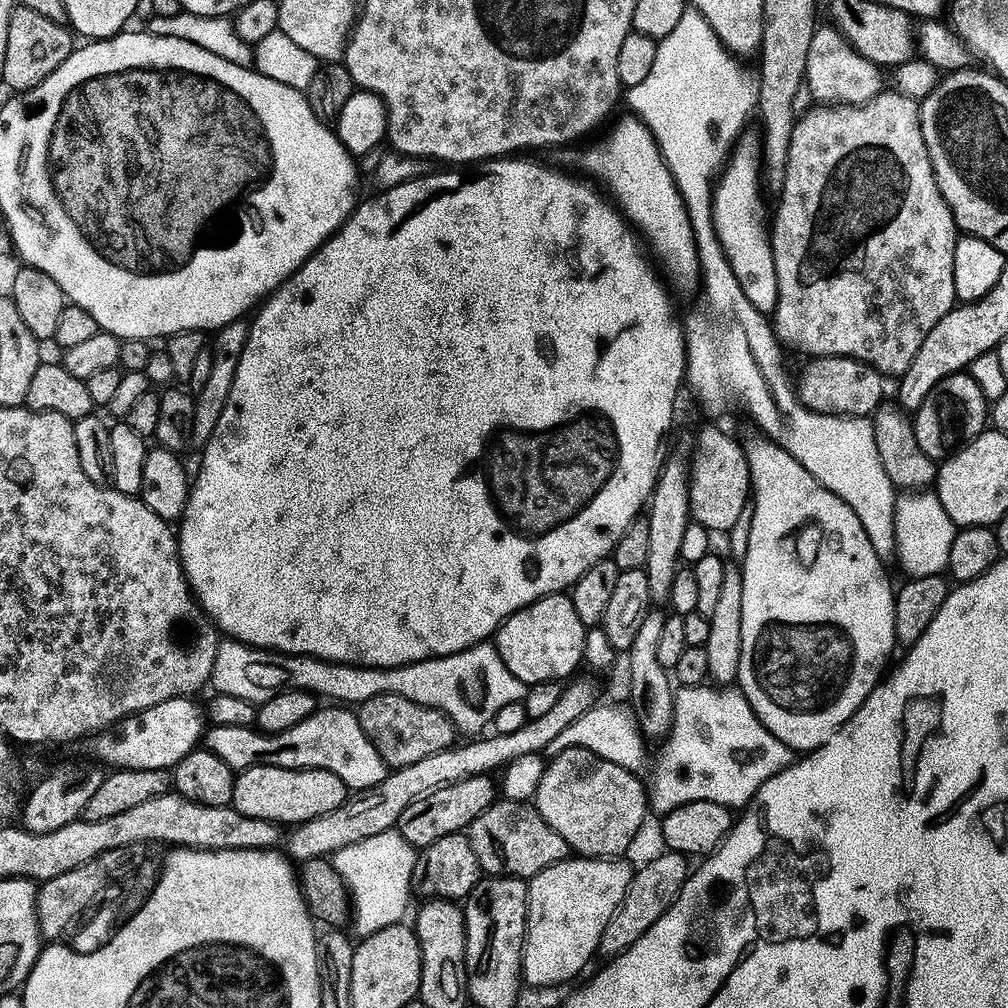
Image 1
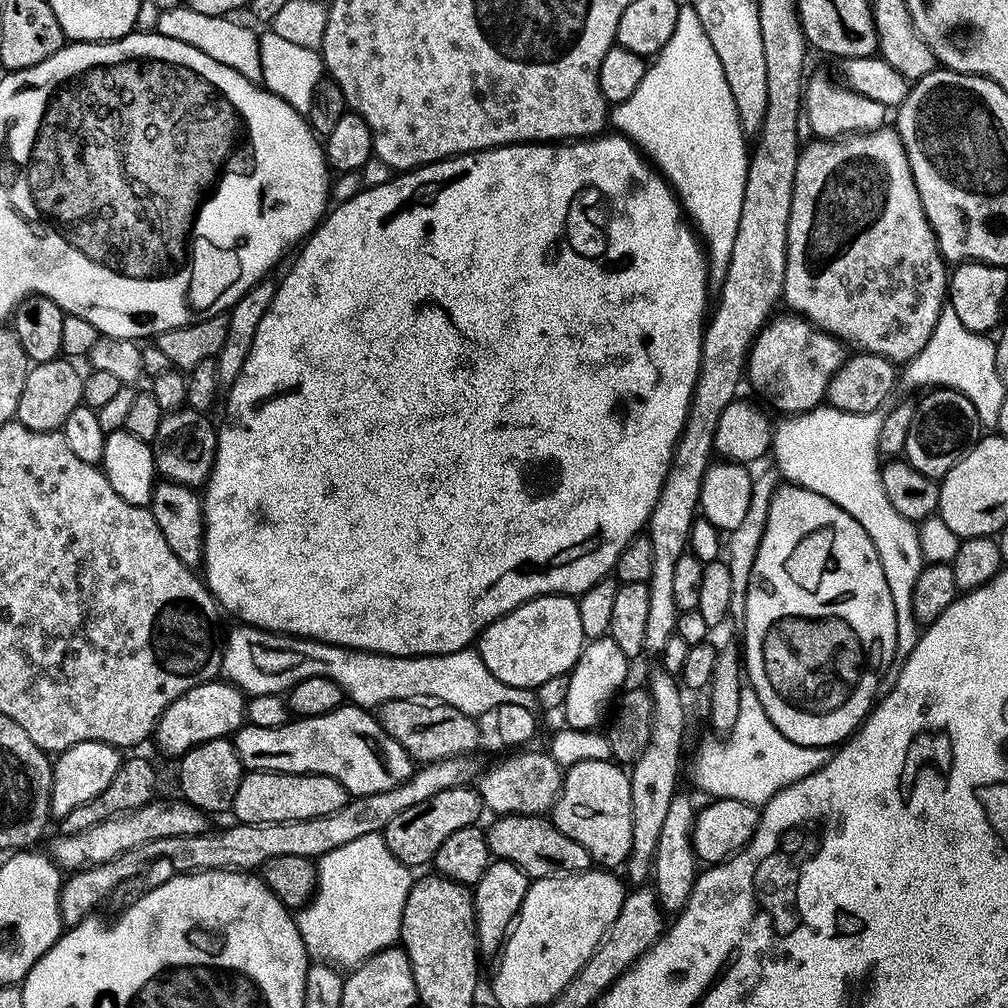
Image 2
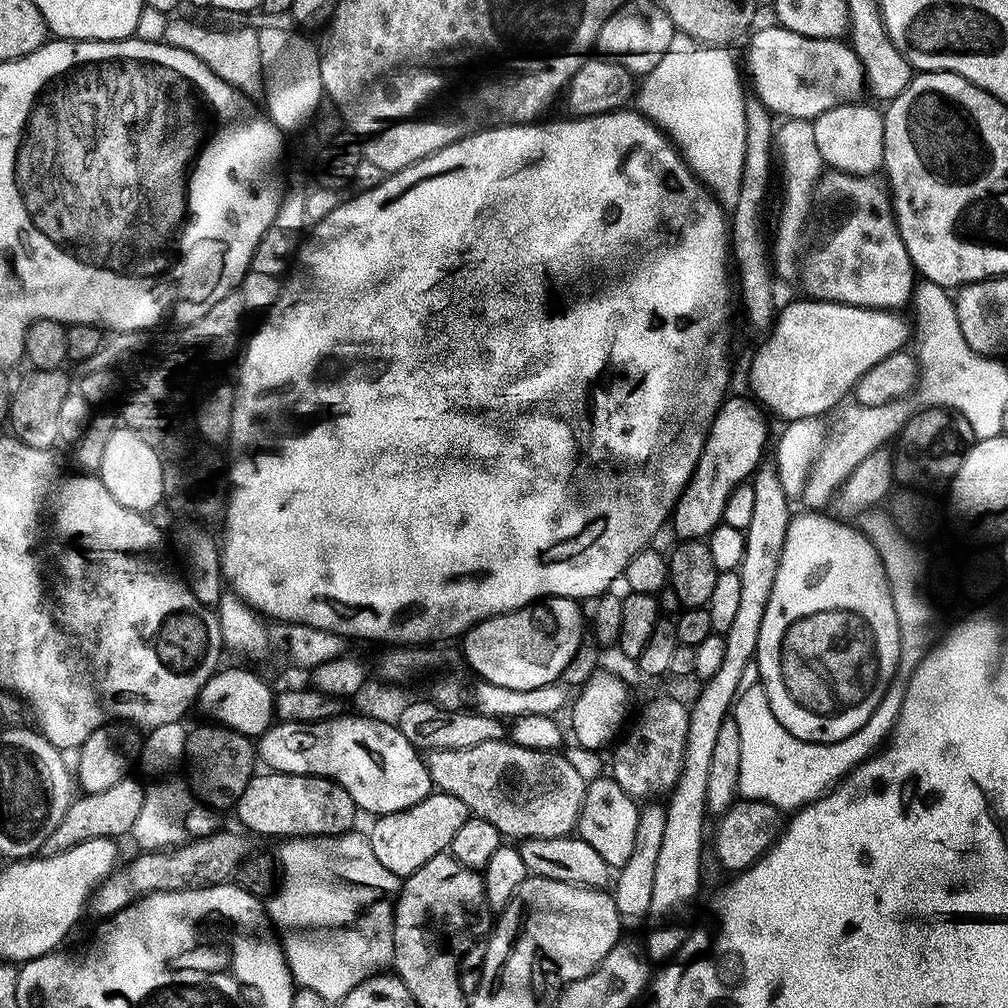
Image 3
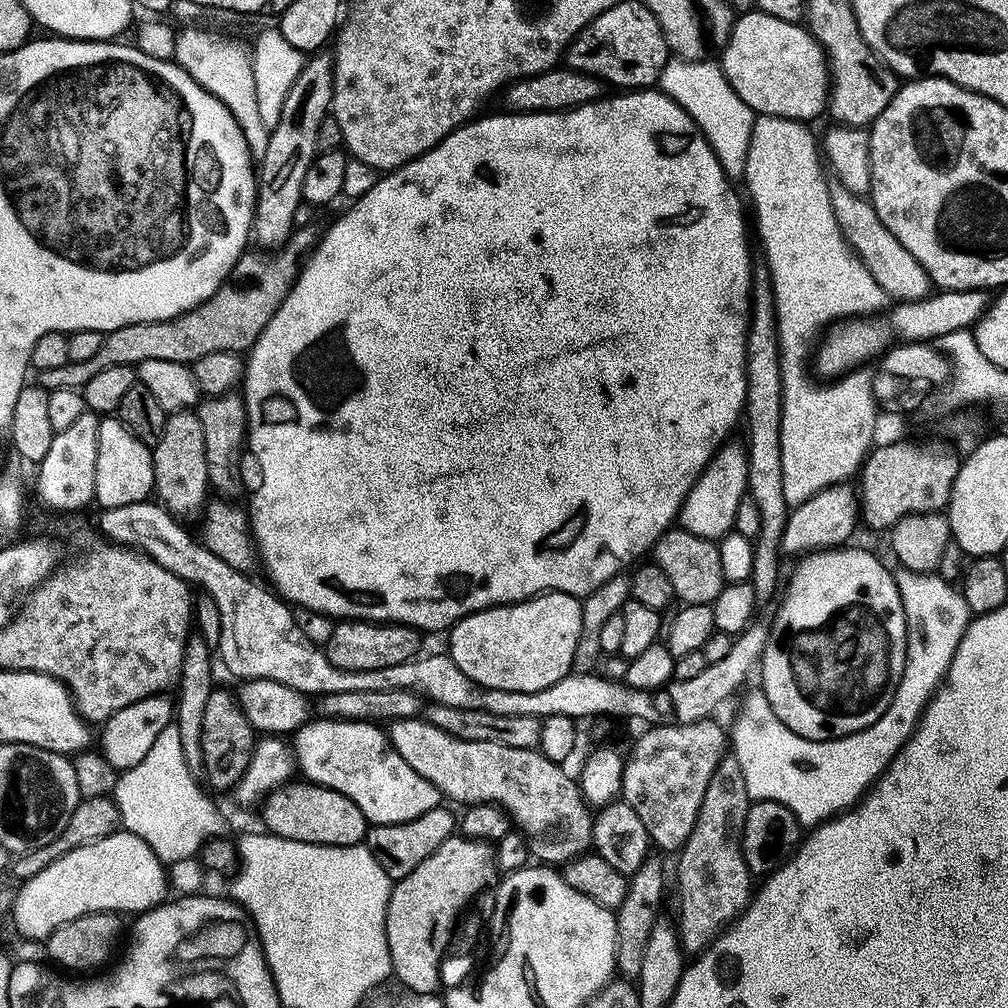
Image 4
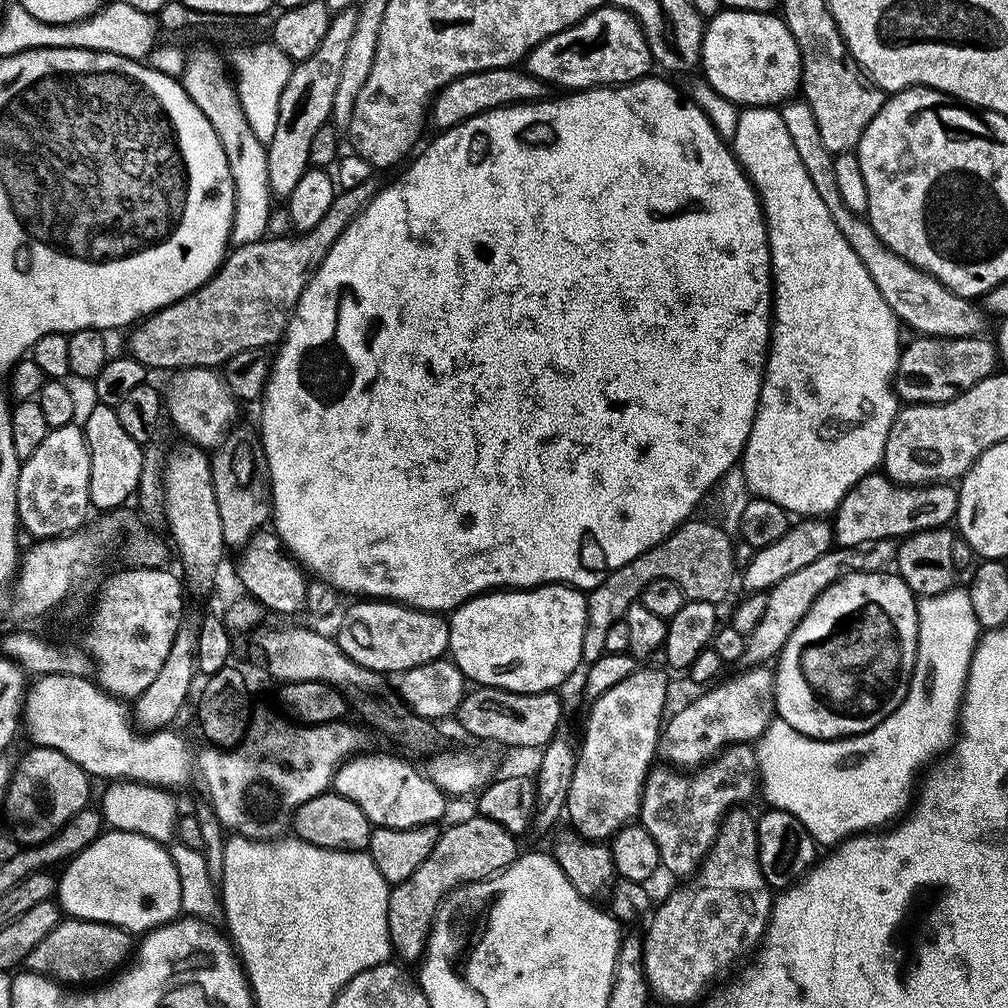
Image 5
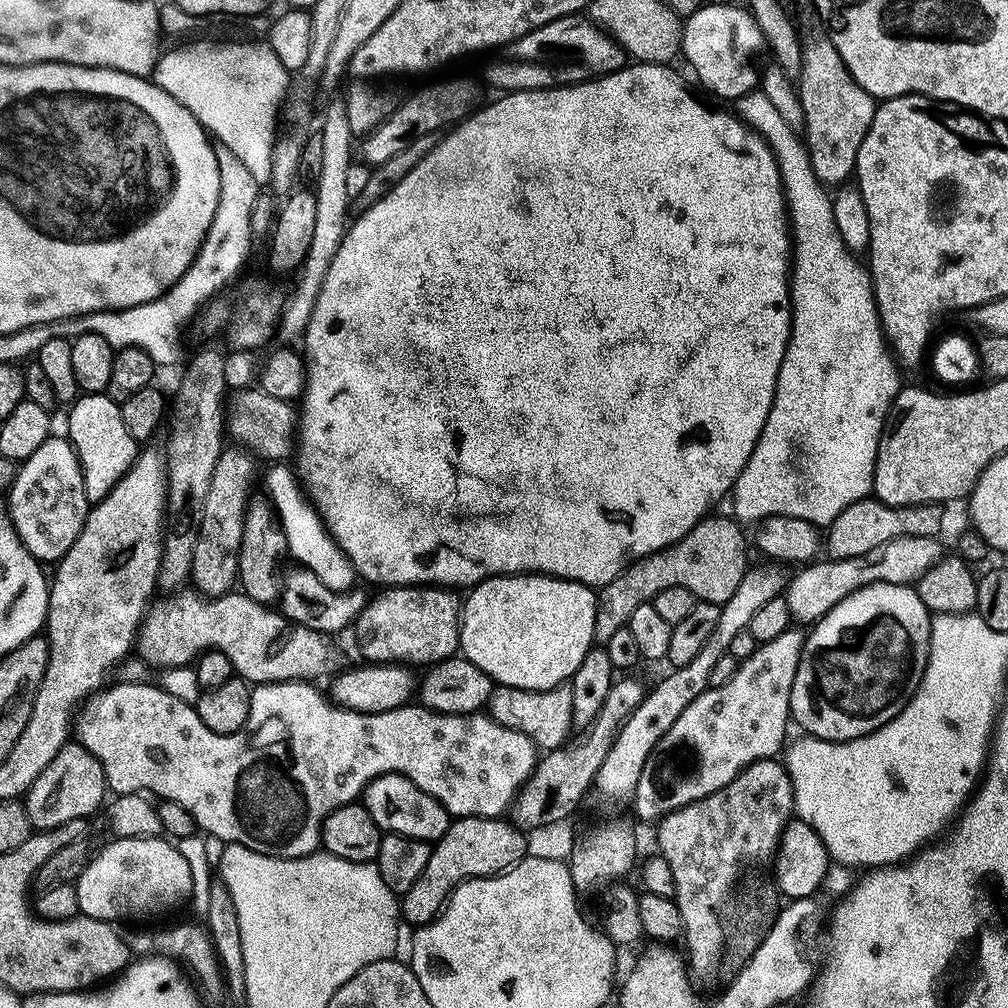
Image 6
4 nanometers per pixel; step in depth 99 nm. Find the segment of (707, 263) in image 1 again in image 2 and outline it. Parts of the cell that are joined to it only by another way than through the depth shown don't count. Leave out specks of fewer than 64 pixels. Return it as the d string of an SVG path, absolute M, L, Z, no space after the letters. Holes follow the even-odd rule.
M691 6L681 7L674 34L670 34L670 42L666 42L662 51L657 52L648 64L648 73L642 78L642 86L638 86L638 90L634 90L626 102L611 109L610 120L613 125L616 123L615 131L637 145L660 175L672 185L681 209L703 240L709 281L723 283L733 256L738 218L742 218L750 144L740 124L730 86L726 86L722 62L718 62L718 54L714 54L714 46L710 46L710 38L706 38L706 30ZM831 406L812 408L808 412L788 414L780 421L776 420L770 449L771 455L776 455L775 467L785 481L830 498L830 502L846 510L846 514L860 523L862 530L870 534L874 550L878 550L878 562L882 562L882 574L886 574L886 586L890 586L896 615L896 649L880 683L881 693L888 692L894 682L898 682L898 674L902 674L906 658L910 658L920 640L922 628L914 618L912 599L914 582L918 582L918 574L926 563L919 527L902 518L902 514L890 506L886 490L882 490L880 431L883 421L883 411L850 414Z

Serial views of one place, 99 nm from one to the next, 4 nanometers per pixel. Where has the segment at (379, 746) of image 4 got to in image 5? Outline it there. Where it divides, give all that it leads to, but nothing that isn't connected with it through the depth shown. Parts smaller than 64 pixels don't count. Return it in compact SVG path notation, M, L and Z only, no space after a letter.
M357 754L345 760L336 771L334 790L339 796L350 798L366 814L368 823L377 828L417 828L420 824L436 824L444 816L445 793L423 771L396 756L368 756Z

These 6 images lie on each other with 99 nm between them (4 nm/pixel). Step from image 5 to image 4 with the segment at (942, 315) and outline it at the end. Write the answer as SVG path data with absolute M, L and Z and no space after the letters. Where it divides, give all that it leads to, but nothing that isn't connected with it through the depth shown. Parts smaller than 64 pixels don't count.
M835 178L829 179L828 189L830 206L834 210L834 218L841 234L848 241L848 247L862 257L866 270L870 270L874 282L882 286L885 297L896 302L916 301L927 297L930 292L928 272L918 262L918 258L914 258L914 254L910 254L910 250L906 250L906 246L902 246L902 242L898 242L898 238L894 238L894 234L886 230L886 226L882 226L882 218L878 218L871 199L852 193Z

